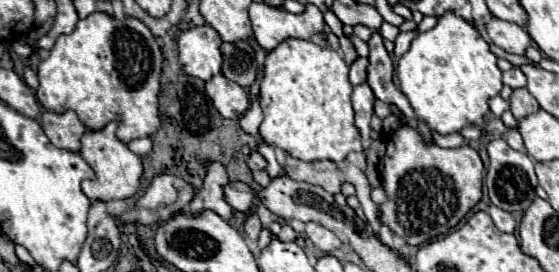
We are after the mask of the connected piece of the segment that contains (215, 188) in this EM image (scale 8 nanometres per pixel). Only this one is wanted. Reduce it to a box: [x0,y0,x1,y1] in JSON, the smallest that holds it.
[186,160,232,220]

